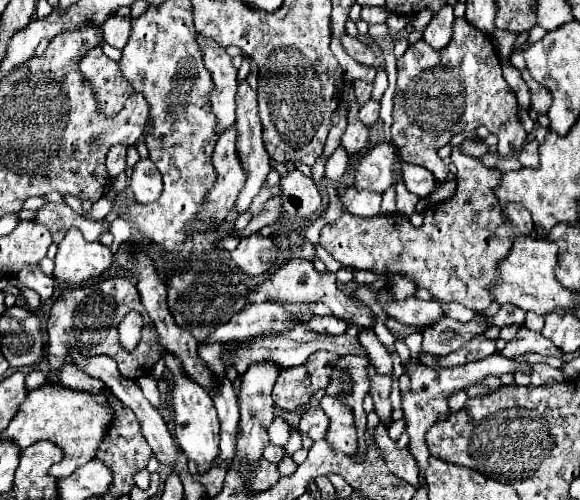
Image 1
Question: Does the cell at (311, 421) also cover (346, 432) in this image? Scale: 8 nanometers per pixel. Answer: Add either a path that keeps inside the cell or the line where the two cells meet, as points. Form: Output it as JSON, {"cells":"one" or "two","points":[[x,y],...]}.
{"cells":"two","points":[[317,404],[325,412],[325,415],[327,415],[327,417],[329,418],[329,426],[325,438]]}

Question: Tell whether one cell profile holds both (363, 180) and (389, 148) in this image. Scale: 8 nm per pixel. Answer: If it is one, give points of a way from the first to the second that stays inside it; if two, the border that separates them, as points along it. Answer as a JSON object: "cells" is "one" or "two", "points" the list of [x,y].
{"cells":"one","points":[[366,165]]}

